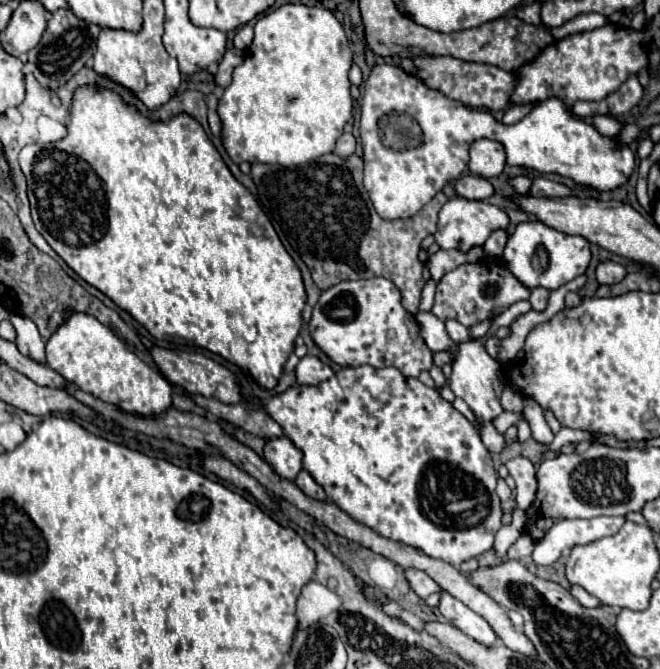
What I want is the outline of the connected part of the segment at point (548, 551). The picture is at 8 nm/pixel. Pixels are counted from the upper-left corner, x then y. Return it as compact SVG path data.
M596 516L590 520L560 520L550 526L550 532L536 542L532 560L540 566L554 564L562 554L578 544L590 544L598 538L612 536L624 524L624 516Z

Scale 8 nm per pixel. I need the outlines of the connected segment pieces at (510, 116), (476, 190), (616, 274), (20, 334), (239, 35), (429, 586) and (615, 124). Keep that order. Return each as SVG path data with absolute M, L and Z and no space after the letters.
M533 102L532 104L526 104L525 107L524 105L509 107L509 109L507 109L504 112L501 121L506 125L514 124L519 120L521 120L526 114L528 114L530 110L532 110L532 108L536 106L536 104L538 104L538 102Z
M464 174L454 182L456 194L460 194L462 198L472 198L472 200L486 200L494 194L494 186L482 178L482 176L474 176L474 174Z
M606 260L606 262L600 262L596 266L596 278L600 284L618 284L622 278L626 276L626 270L622 264L618 262L612 262L612 260Z
M12 314L10 316L10 322L16 330L16 346L22 354L30 356L32 360L36 362L44 362L44 340L42 336L38 334L38 328L36 324L26 318L26 316L20 316L20 314Z
M246 24L246 26L242 26L242 28L236 32L236 36L234 36L234 46L236 46L238 50L246 50L246 48L252 44L252 40L254 40L254 30L252 30L250 24Z
M408 568L406 570L406 578L412 586L412 590L420 596L420 598L428 598L430 594L434 592L440 592L440 586L422 570L416 570L416 568Z
M594 116L592 118L592 126L598 130L598 132L602 132L602 136L610 136L610 138L614 138L620 130L622 130L622 122L618 122L616 118L612 118L612 116Z

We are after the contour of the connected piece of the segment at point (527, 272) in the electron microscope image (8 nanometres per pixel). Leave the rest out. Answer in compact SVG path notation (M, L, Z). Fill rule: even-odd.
M528 220L516 226L504 248L504 262L510 272L528 288L560 288L576 276L584 274L590 262L590 242L582 236L568 236L546 226L540 220Z

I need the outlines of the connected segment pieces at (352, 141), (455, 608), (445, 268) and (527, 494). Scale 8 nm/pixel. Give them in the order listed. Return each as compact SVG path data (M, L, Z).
M344 132L344 134L338 138L334 152L336 152L338 156L342 156L342 158L348 158L348 156L354 154L354 148L356 148L356 138L354 138L352 134Z
M444 592L442 602L440 602L438 608L440 608L440 614L446 620L450 620L452 626L456 626L458 630L462 630L472 640L478 640L486 648L492 648L494 644L498 644L498 636L494 634L492 626L482 616L478 616L476 612L472 612L466 604L462 604L460 600L456 600L452 594Z
M470 248L470 252L458 250L438 250L428 258L428 268L432 278L442 278L446 272L452 272L464 262L476 262L484 256L484 248Z
M512 458L506 462L508 472L516 480L516 502L518 508L526 510L536 496L536 468L528 458Z

